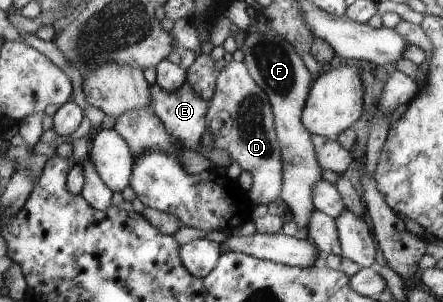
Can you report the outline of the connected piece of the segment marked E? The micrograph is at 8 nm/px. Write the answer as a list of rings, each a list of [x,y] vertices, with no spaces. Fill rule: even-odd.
[[[185,81],[185,84],[181,88],[174,91],[167,92],[163,88],[155,83],[151,85],[151,104],[153,104],[152,112],[156,118],[165,126],[165,129],[171,137],[177,138],[181,144],[182,149],[189,150],[189,152],[197,152],[199,150],[199,144],[201,144],[201,136],[205,134],[205,130],[208,130],[207,124],[205,124],[205,112],[207,111],[207,102],[191,88],[191,84]]]

